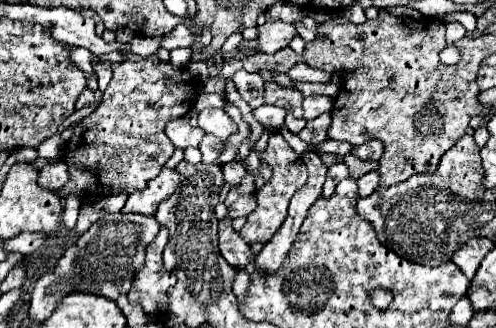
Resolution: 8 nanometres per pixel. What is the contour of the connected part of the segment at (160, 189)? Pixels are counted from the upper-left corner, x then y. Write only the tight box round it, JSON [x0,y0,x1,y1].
[122,169,180,215]

